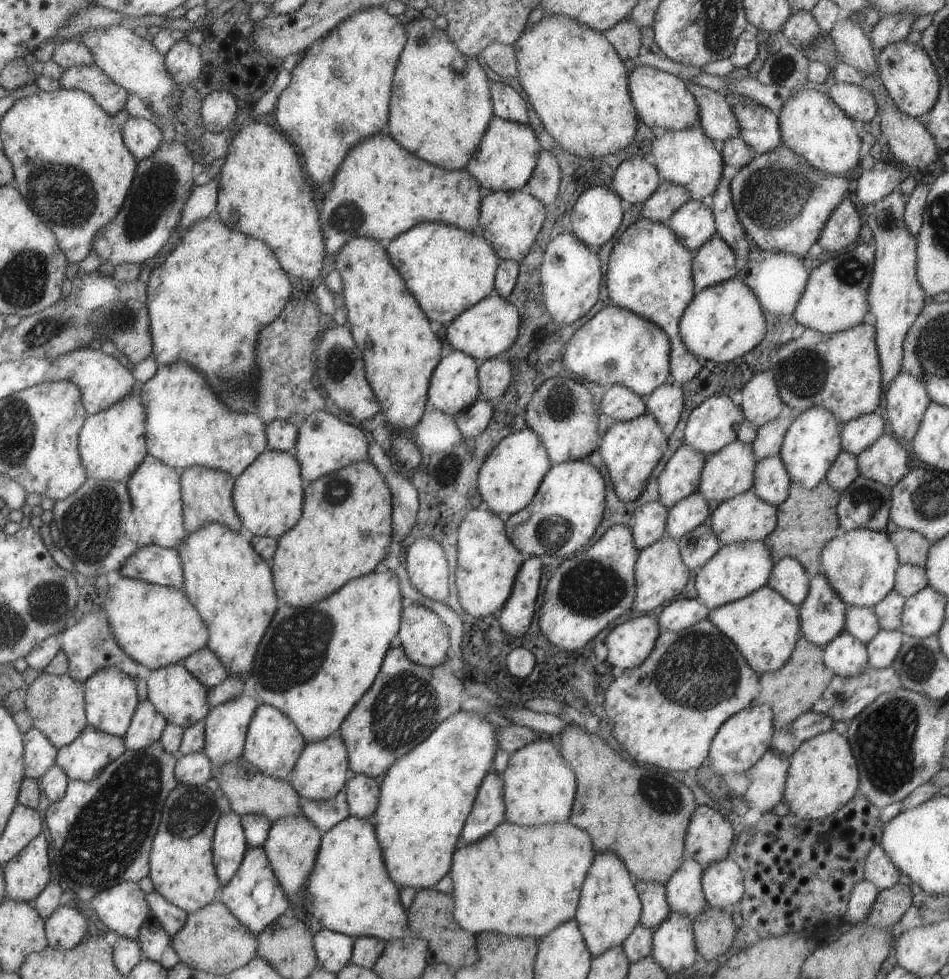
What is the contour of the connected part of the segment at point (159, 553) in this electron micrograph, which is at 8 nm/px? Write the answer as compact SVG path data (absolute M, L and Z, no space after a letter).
M156 544L136 548L117 572L130 579L184 590L181 561L174 548Z

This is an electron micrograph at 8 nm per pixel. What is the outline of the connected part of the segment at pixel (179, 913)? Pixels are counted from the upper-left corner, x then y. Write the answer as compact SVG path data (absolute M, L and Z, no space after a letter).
M155 891L145 894L144 899L149 907L149 914L160 922L170 937L183 928L187 913L182 908L171 904Z

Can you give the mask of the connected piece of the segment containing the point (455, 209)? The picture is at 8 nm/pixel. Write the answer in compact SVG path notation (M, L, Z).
M386 131L362 138L351 147L332 178L332 187L325 192L320 212L324 252L337 254L351 237L369 237L388 243L419 222L450 224L462 231L478 230L478 214L483 190L467 169L450 171L409 154Z

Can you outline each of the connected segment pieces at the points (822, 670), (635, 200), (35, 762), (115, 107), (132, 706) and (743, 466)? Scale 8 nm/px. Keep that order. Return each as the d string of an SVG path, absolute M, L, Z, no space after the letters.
M800 634L787 662L777 670L764 672L758 677L760 691L753 703L767 705L772 710L774 732L785 730L800 714L811 711L813 703L827 688L833 675L834 672L823 664L822 647L809 643L803 634Z
M635 155L617 166L611 189L629 204L641 204L651 196L660 181L658 170L650 159Z
M32 726L22 734L22 743L24 776L32 779L40 778L55 762L56 748Z
M95 63L66 68L57 81L60 88L77 89L86 92L95 99L95 102L97 102L109 116L112 117L117 114L117 112L123 110L125 100L127 100L128 92L118 84L115 84L115 82L113 82Z
M103 667L82 682L86 721L100 731L122 737L138 705L134 680L117 667Z
M738 439L726 444L717 452L705 456L705 464L701 469L698 490L710 505L722 503L732 496L741 494L752 488L756 456L753 454L752 443L746 444Z

